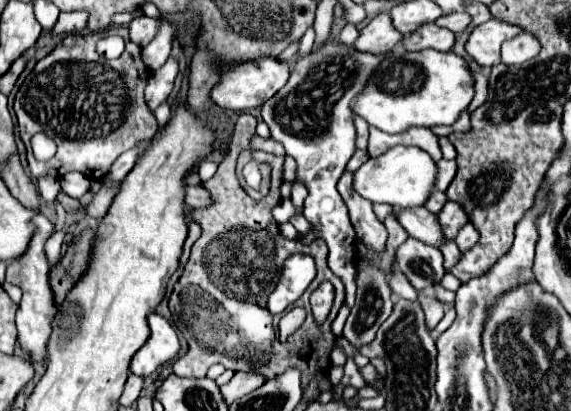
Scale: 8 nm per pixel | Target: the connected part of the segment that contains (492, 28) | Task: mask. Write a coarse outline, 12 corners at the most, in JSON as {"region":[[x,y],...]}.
{"region":[[491,18],[465,48],[477,64],[499,64],[501,44],[523,28]]}

